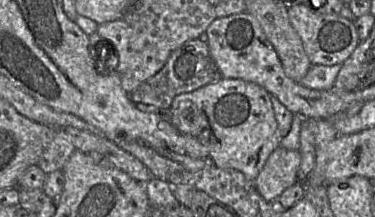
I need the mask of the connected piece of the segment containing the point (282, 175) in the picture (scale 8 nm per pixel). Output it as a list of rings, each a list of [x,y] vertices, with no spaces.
[[[276,148],[253,180],[258,193],[267,201],[275,201],[287,188],[298,183],[300,162],[298,150]]]

